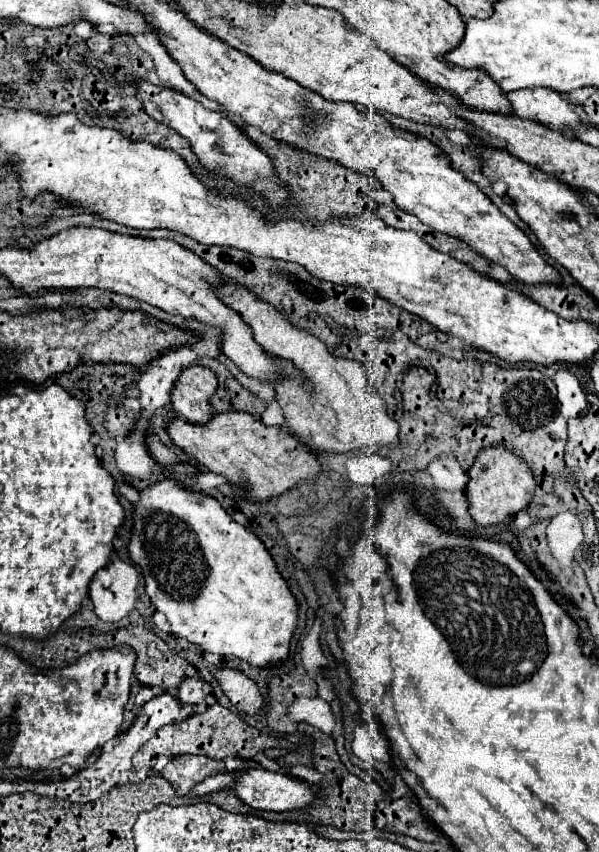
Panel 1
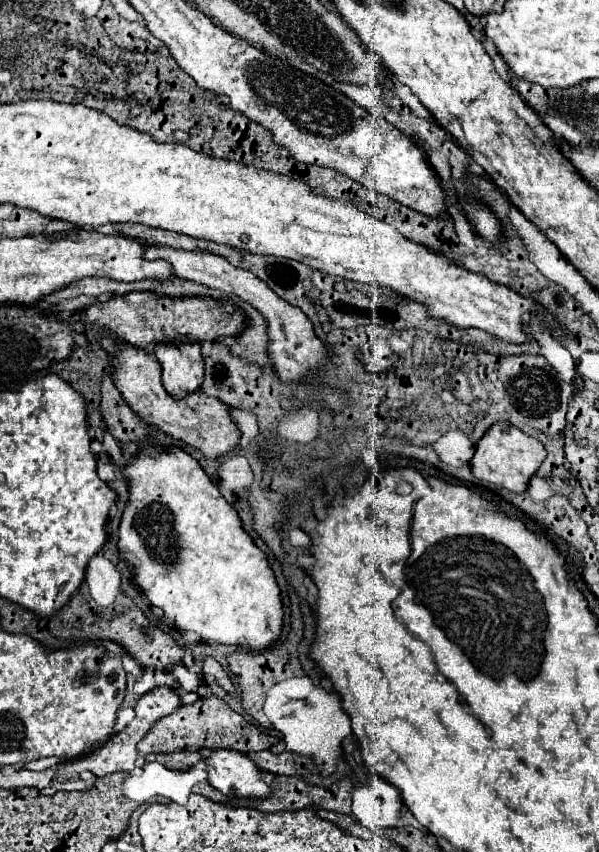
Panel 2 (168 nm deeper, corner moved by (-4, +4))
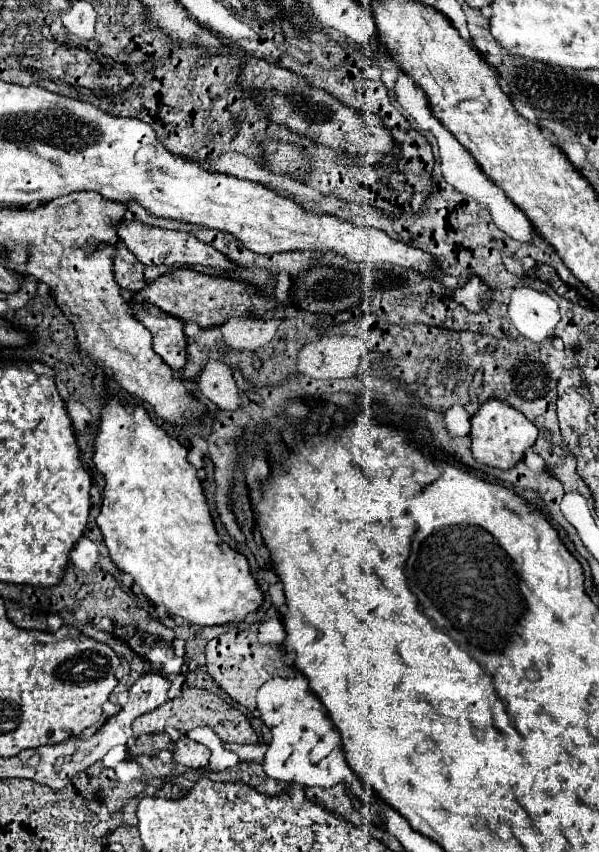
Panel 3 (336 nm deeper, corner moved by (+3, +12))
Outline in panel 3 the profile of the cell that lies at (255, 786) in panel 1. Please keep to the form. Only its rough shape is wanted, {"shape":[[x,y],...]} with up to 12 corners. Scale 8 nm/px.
{"shape":[[188,739],[174,741],[172,757],[184,767],[206,767],[210,749]]}

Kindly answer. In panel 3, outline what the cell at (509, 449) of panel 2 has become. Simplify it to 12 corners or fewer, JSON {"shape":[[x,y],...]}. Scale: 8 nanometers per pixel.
{"shape":[[488,399],[472,415],[478,463],[510,469],[538,429],[510,403]]}

